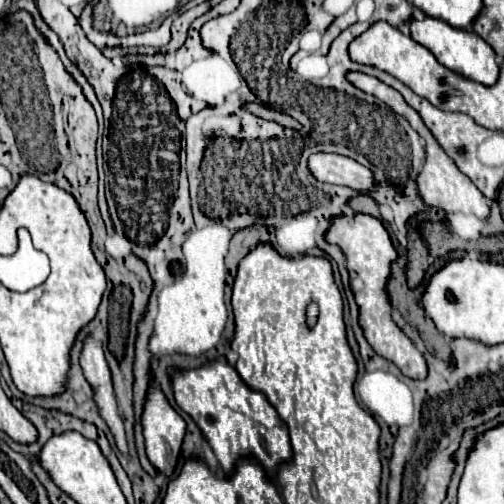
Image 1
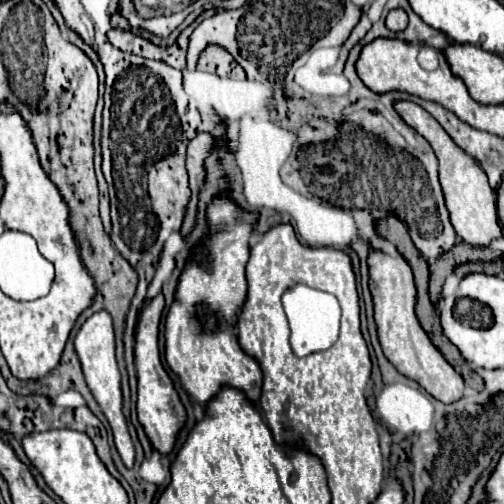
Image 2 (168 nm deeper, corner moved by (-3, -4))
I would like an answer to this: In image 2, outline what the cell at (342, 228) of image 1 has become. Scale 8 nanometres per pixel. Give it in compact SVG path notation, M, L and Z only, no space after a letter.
M374 250L368 258L370 266L370 292L374 298L374 318L378 326L378 338L384 356L394 364L394 368L410 380L416 380L430 396L444 404L458 402L464 394L464 378L446 362L438 348L430 342L428 334L422 330L416 318L416 288L412 280L412 270L402 256L390 256L382 250Z

